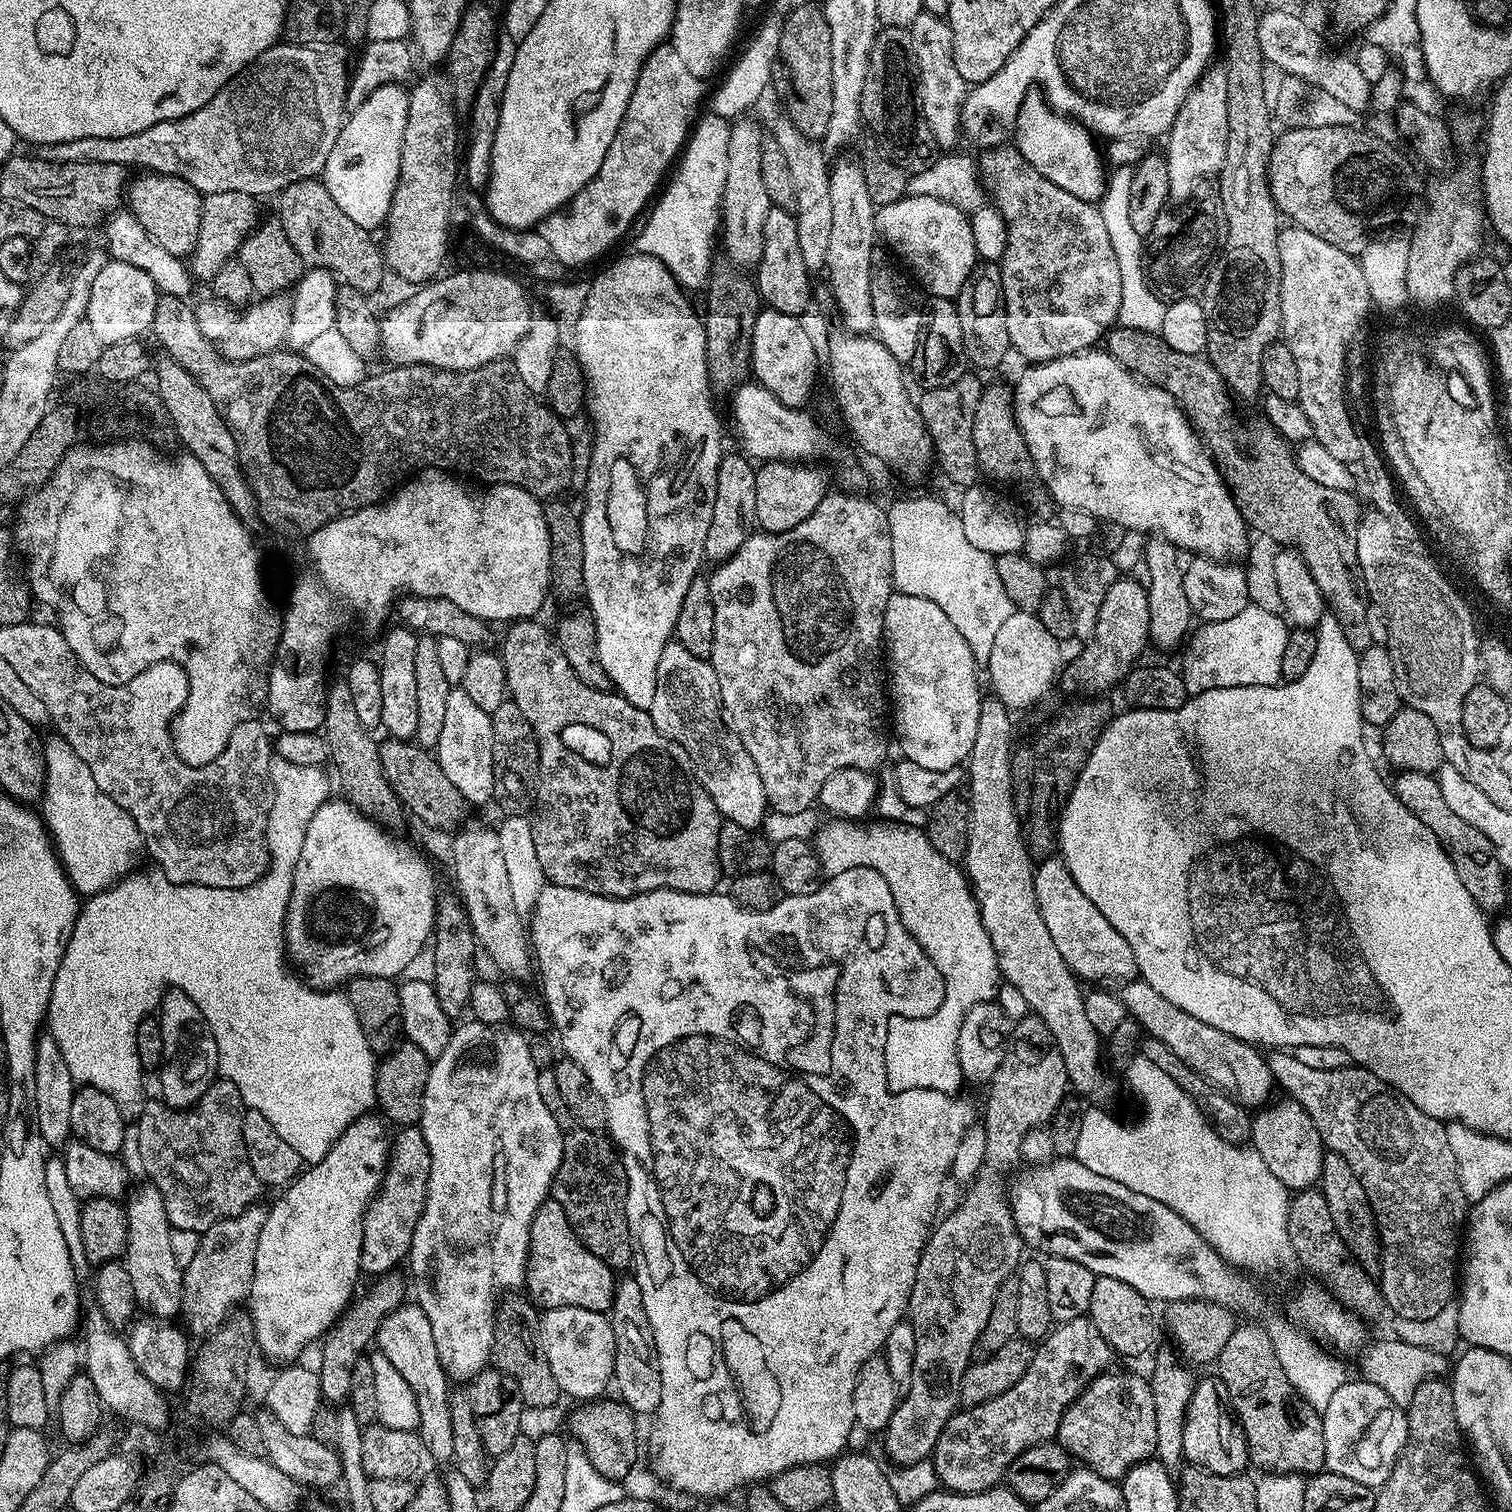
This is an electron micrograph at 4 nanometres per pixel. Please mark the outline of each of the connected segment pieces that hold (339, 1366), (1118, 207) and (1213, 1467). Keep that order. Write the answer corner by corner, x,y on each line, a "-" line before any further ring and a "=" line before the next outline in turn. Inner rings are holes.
393,1270
382,1276
375,1277
372,1285
361,1291
344,1309
343,1316
328,1329
323,1337
324,1349
320,1352
320,1394
325,1401
328,1400
333,1406
340,1406
352,1395
352,1375
354,1366
362,1358
362,1354
376,1339
376,1331
380,1321
385,1319
395,1308
405,1303
404,1284
406,1288
406,1276
403,1271
-
361,1295
361,1296
360,1296
-
360,1296
360,1297
359,1297
-
344,1400
344,1401
343,1401
=
1124,164
1118,167
1106,182
1105,194
1098,207
1105,223
1106,232
1110,236
1110,244
1114,249
1114,256
1118,261
1118,270
1122,274
1122,302
1118,306
1118,324
1121,328
1155,332
1162,330
1162,318
1166,318
1165,301
1158,299
1148,285
1148,278
1144,274
1143,241
1130,221
1130,189
1133,181
1134,166
=
1211,1374
1203,1380
1197,1379
1196,1389
1192,1391
1192,1400
1188,1403
1188,1412
1184,1415
1182,1446
1184,1460
1189,1465
1203,1468
1214,1474
1238,1476
1249,1467
1247,1440
1240,1428
1231,1407
1226,1403
1226,1393
1220,1377

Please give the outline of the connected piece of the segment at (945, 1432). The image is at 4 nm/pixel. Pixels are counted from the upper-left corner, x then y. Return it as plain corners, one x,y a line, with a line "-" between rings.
1091,1319
1066,1320
1053,1327
1039,1341
1026,1374
1022,1374
1022,1378
1018,1378
1018,1382
1014,1382
1014,1386
1010,1386
1006,1394
998,1394
998,1398
990,1402
961,1407
946,1422
930,1457
930,1463
936,1469
937,1481
947,1491
961,1494
985,1492
988,1488
997,1487
1005,1479
1008,1467
1015,1461
1016,1456
1031,1447
1049,1443
1055,1437
1062,1414
1084,1393
1084,1389
1094,1377
1113,1367
1112,1360
1114,1361
1114,1353
1111,1346
1106,1342
1106,1338
1102,1338
1102,1334
1098,1334

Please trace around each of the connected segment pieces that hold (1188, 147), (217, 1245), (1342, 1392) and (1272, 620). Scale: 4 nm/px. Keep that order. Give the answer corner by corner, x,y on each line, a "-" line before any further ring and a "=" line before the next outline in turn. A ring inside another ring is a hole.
1212,66
1200,77
1192,93
1182,102
1176,120
1172,123
1172,131
1167,133
1168,152
1166,159
1170,170
1169,197
1173,201
1188,202
1192,191
1207,176
1215,177
1226,158
1226,138
1228,123
1226,122
1226,74
1223,67
=
260,1206
247,1208
236,1216
225,1220
217,1220
214,1226
207,1228
200,1236
200,1245
192,1261
182,1268
184,1274
184,1303
182,1316
188,1319
188,1328
199,1338
207,1338
210,1333
224,1325
224,1321
233,1311
241,1307
240,1304
249,1299
254,1278
254,1258
258,1254
258,1234
268,1217
267,1211
=
1363,1378
1349,1379
1347,1384
1338,1386
1334,1398
1330,1398
1330,1406
1322,1409
1324,1422
1324,1468
1334,1474
1342,1474
1342,1478
1354,1478
1354,1482
1362,1482
1362,1486
1378,1490
1390,1478
1396,1465
1396,1459
1403,1452
1408,1441
1408,1418
1403,1407
1395,1404
1385,1390
1372,1385
=
1250,602
1234,618
1222,622
1205,623
1191,633
1187,641
1188,665
1182,668
1184,685
1189,696
1197,696
1206,690
1229,688
1230,686
1270,686
1281,683
1282,653
1286,650
1286,638
1289,627
1271,607
1259,608
1256,602

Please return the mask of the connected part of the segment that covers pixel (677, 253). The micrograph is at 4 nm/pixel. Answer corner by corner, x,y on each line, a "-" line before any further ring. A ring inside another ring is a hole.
715,114
703,116
695,121
682,155
671,173
672,181
671,176
667,181
668,189
666,184
658,199
651,205
647,213
648,221
636,240
635,248
641,256
661,260
688,290
703,289
710,275
710,265
713,263
712,243
715,240
717,243
718,229
722,224
726,162
730,154
732,124

